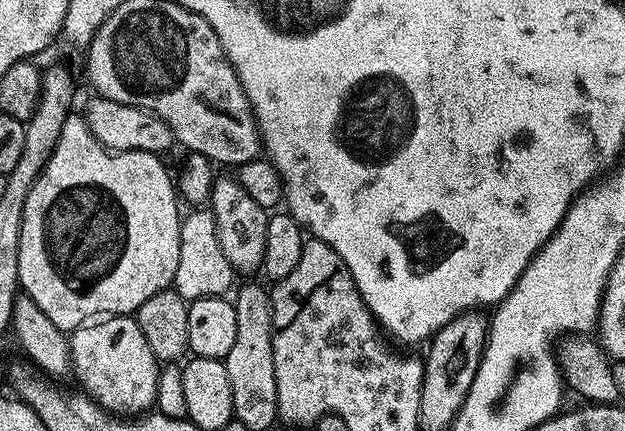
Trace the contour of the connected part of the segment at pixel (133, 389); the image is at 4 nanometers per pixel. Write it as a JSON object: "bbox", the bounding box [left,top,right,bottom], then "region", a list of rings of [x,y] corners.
{"bbox":[69,315,161,415],"region":[[[111,315],[80,325],[69,340],[74,374],[79,375],[96,405],[115,415],[139,415],[154,406],[161,365],[149,351],[134,316]]]}

